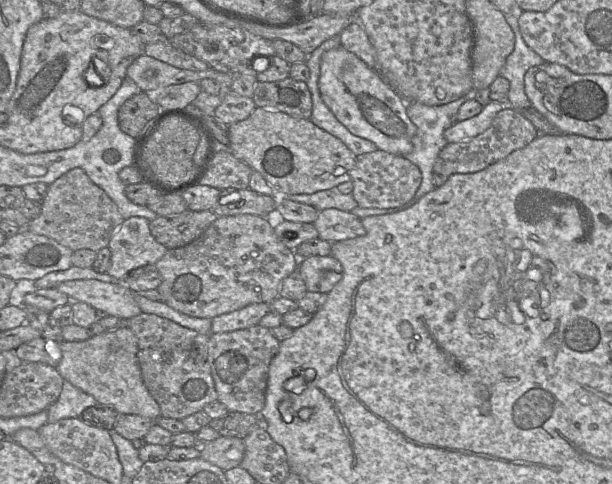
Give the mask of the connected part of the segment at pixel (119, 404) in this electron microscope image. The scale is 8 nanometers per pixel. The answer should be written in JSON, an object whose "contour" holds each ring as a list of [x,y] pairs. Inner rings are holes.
{"contour":[[[24,306],[26,323],[39,330],[45,339],[53,339],[59,345],[62,358],[57,370],[62,378],[75,387],[92,395],[98,403],[113,407],[119,414],[136,414],[156,422],[161,411],[156,400],[146,388],[138,362],[138,340],[129,327],[115,331],[105,330],[85,341],[67,342],[61,337],[61,329],[50,326],[49,313],[33,306]]]}

